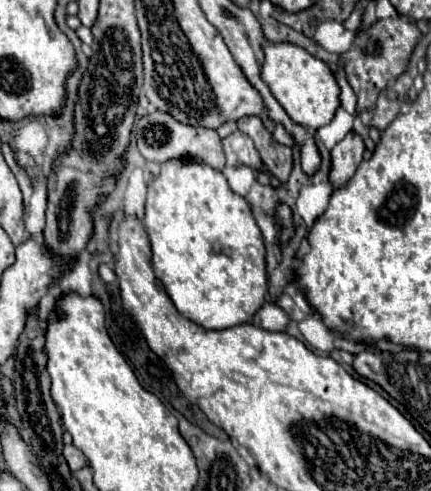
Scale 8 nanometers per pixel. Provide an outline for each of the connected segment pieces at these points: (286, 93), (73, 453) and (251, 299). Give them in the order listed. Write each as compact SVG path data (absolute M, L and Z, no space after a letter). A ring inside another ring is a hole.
M279 43L279 45L267 45L265 51L265 75L261 69L261 79L267 83L275 99L281 103L285 113L303 127L309 127L317 131L319 127L331 123L335 117L335 111L341 107L341 89L335 81L335 75L331 69L317 57L309 55L305 49L291 45L291 43Z
M65 445L63 447L63 457L65 457L65 461L67 461L71 471L77 471L77 469L81 469L85 465L85 455L73 445Z
M167 161L147 191L143 219L153 249L153 271L181 315L205 329L227 329L251 321L267 293L265 245L249 203L233 193L221 171L195 161Z

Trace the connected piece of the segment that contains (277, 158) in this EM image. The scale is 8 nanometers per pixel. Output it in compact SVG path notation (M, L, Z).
M243 117L241 121L237 121L237 127L239 131L247 133L261 159L263 159L263 165L279 179L279 181L287 181L289 179L289 173L293 169L293 151L291 147L285 147L285 145L279 145L271 139L271 133L263 127L261 119L259 117Z

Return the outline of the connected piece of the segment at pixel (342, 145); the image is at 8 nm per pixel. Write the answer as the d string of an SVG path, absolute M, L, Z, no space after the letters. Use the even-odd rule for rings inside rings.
M347 133L345 139L341 139L333 149L331 149L331 159L333 159L333 169L331 169L331 183L333 187L341 187L345 185L357 165L363 161L363 153L365 153L365 143L361 139L359 133Z

